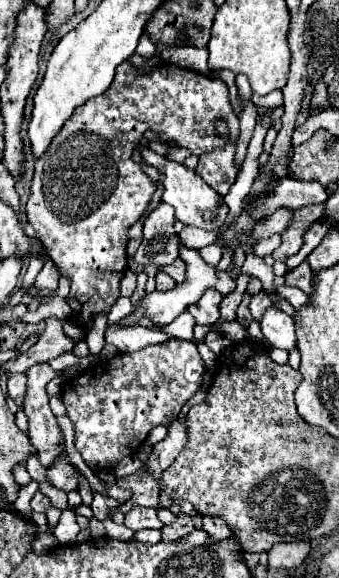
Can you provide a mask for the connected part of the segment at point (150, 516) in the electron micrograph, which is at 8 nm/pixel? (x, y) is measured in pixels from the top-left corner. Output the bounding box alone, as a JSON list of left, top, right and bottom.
[125,507,163,531]

